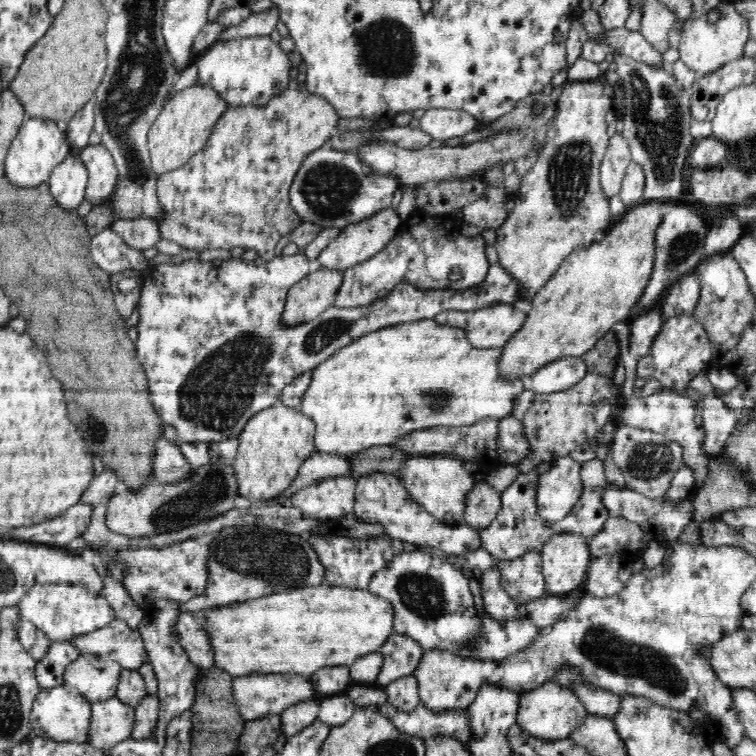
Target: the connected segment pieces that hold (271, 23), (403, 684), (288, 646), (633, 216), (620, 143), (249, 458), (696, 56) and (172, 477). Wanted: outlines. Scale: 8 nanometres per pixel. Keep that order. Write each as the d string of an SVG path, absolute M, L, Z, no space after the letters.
M272 4L268 10L252 12L251 16L241 24L225 28L218 41L224 41L230 37L269 36L276 29L279 20L279 10L275 4Z
M414 675L397 678L384 687L387 702L394 711L414 712L421 706Z
M333 584L299 588L295 591L266 595L228 607L206 609L211 644L214 645L214 666L233 677L248 674L302 675L309 677L324 667L349 667L356 659L373 652L387 642L394 632L394 608L390 601L368 588Z
M648 202L648 204L644 204L644 206L634 206L630 212L626 212L626 214L622 216L622 220L620 220L620 222L618 222L618 224L616 224L608 234L606 234L606 238L604 238L602 242L598 242L598 244L593 243L592 245L589 245L588 248L577 249L575 252L572 252L566 260L564 260L559 269L550 277L550 280L548 280L541 290L532 297L532 300L530 300L532 308L530 308L530 311L527 313L527 318L524 321L523 326L520 327L518 332L515 332L515 335L508 340L506 345L502 346L505 352L501 359L501 370L503 370L502 375L506 375L506 377L517 377L520 375L522 379L527 381L527 379L540 370L541 367L555 362L556 360L561 360L567 357L581 358L593 348L597 340L612 330L612 326L614 326L615 322L628 321L633 317L633 310L642 298L644 288L646 288L648 283L651 282L651 274L655 268L657 251L656 235L659 232L660 224L663 223L665 215L664 208L662 208L662 210L660 210L660 208L662 208L660 202Z
M619 133L611 136L599 168L603 191L608 198L619 194L627 166L631 161L626 138Z
M275 400L268 408L256 412L246 422L242 432L238 436L238 448L233 462L235 479L238 485L238 494L254 503L266 503L280 497L294 482L301 464L316 452L314 442L314 422L307 413L300 411L298 407L283 404L283 401Z
M722 2L720 6L714 7L710 14L691 20L682 32L679 47L679 59L686 64L690 70L697 72L696 76L716 72L724 64L743 56L743 48L751 39L750 24L748 18L744 17L730 2Z
M163 436L154 444L152 477L160 484L176 484L192 474L191 464L185 459L179 445Z

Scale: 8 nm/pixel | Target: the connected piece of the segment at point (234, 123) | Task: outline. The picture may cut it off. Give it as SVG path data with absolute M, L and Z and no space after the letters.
M286 89L280 94L272 96L264 105L258 107L255 105L245 105L242 107L228 108L224 111L219 122L214 124L211 130L211 135L208 137L207 143L200 149L186 164L180 168L169 170L158 174L156 192L159 208L162 210L162 220L160 220L159 230L160 237L166 240L173 240L176 244L184 249L197 249L198 251L206 251L211 249L224 248L254 248L258 250L258 254L262 256L262 260L270 262L276 256L276 245L281 238L292 234L303 223L303 218L296 213L292 208L290 199L290 188L295 174L302 167L304 159L308 154L319 149L326 140L331 138L332 130L336 128L339 116L336 114L336 109L324 97L312 94L308 90L298 91L298 89Z

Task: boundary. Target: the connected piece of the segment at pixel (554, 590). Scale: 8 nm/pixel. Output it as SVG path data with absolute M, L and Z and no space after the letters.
M554 535L540 553L547 594L573 593L581 589L592 560L590 543L585 536Z

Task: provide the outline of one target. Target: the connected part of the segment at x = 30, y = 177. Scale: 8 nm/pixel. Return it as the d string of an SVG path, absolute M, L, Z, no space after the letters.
M26 118L19 126L18 134L12 140L5 158L2 173L16 185L23 188L36 188L48 181L52 171L70 154L71 145L66 132L61 132L54 120Z

